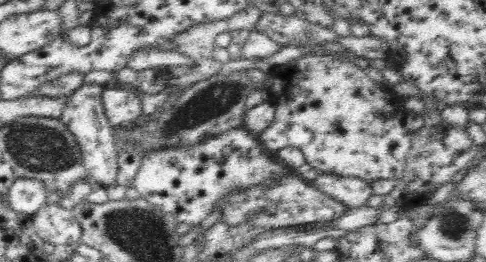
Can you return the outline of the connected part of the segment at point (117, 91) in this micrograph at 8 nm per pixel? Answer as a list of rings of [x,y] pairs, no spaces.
[[[112,83],[102,94],[105,116],[112,128],[125,126],[142,115],[142,101],[126,86]]]

